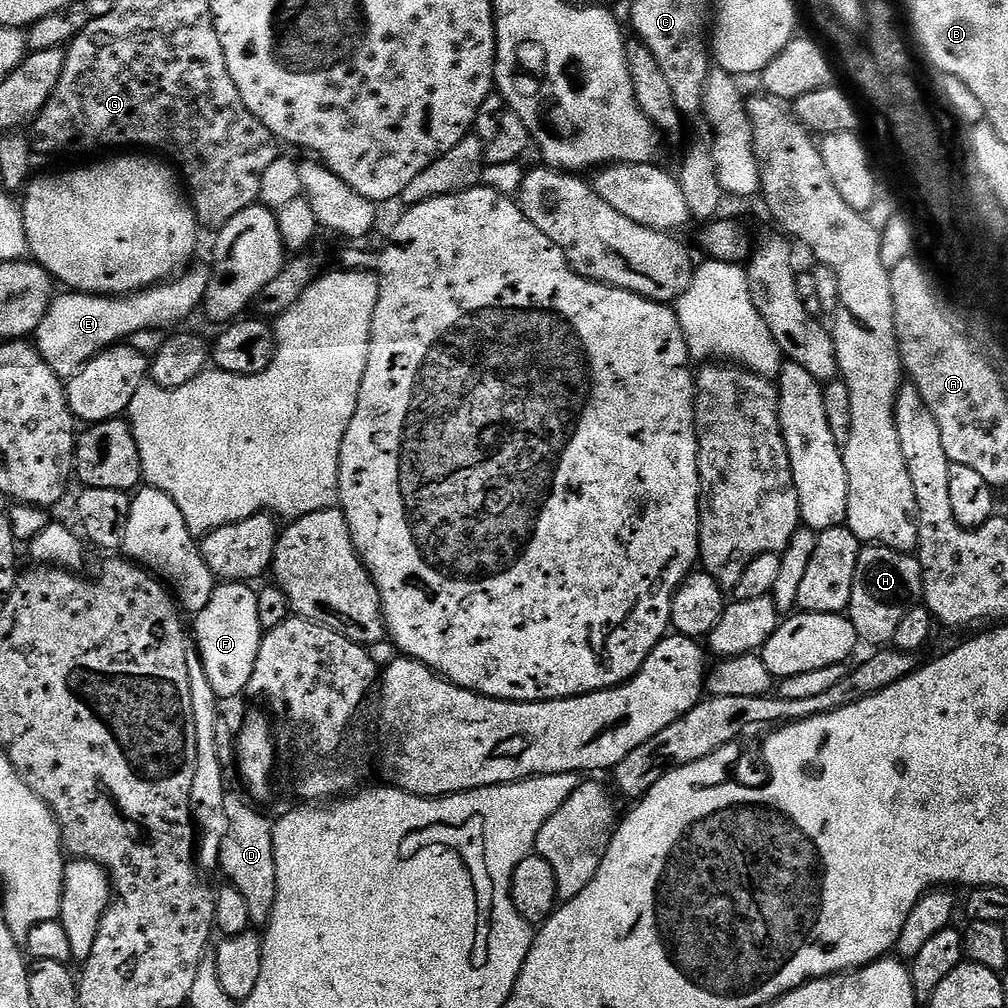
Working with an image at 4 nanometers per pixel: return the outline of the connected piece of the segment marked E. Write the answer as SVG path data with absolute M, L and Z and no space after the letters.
M191 268L181 271L171 282L161 282L131 296L89 296L74 291L64 294L68 296L57 295L36 327L34 347L40 351L46 366L50 366L61 380L68 381L90 358L114 344L127 341L135 332L176 324L195 308L197 311L204 302L209 269Z

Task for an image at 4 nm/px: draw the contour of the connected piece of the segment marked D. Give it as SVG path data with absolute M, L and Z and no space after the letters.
M229 790L226 794L226 838L222 838L222 854L219 871L224 872L227 883L246 901L250 913L250 925L257 929L267 929L268 919L272 917L274 902L278 894L278 874L274 862L274 838L271 819L267 820L259 812L251 796L243 791Z

